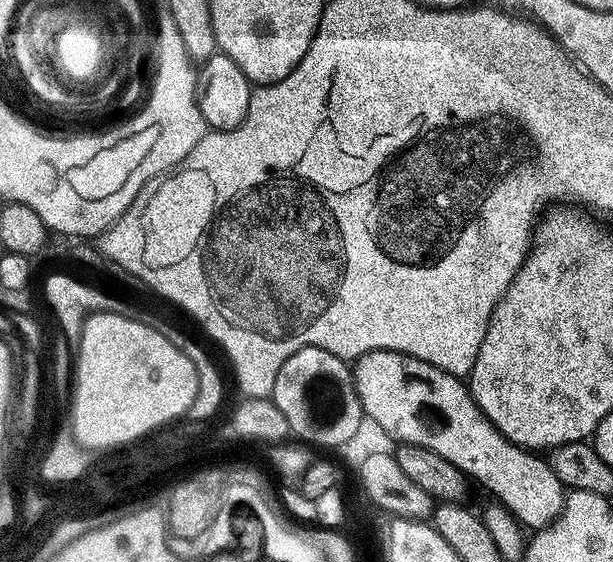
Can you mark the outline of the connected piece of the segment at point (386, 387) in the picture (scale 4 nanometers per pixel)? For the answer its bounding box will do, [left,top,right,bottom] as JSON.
[354,350,566,530]

